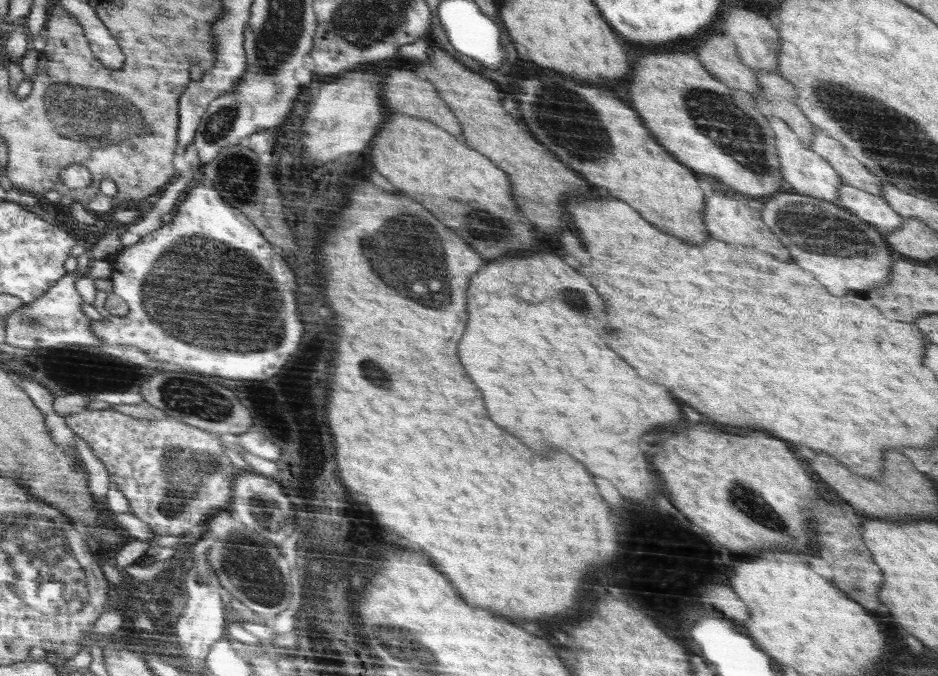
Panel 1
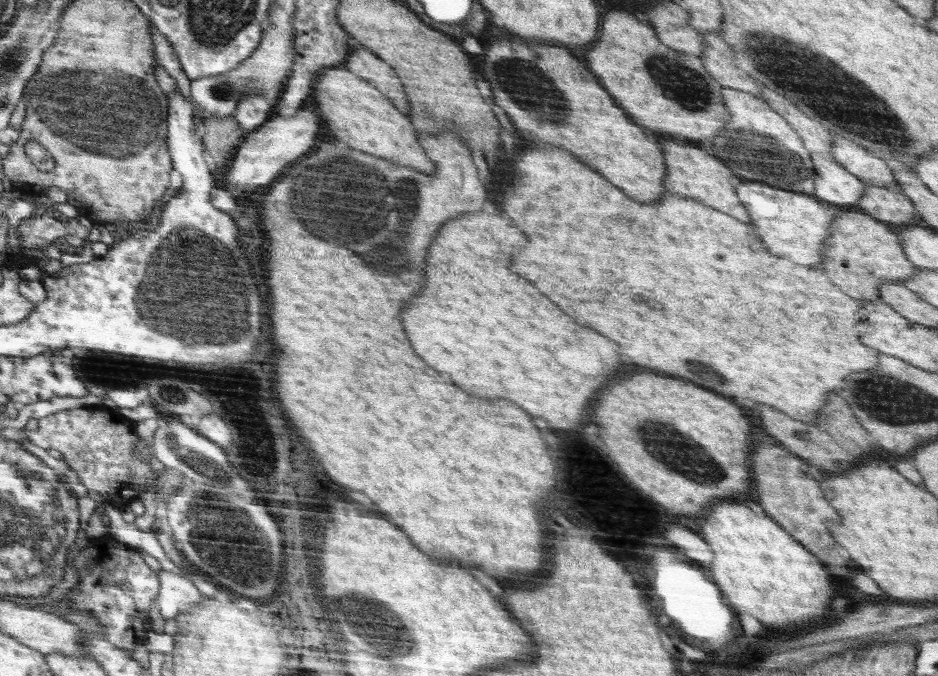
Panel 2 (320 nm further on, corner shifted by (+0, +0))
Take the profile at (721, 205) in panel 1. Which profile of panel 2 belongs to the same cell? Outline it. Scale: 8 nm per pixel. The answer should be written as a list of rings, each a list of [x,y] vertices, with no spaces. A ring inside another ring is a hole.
[[[662,136],[658,140],[658,146],[662,148],[664,154],[664,162],[666,164],[666,178],[664,178],[664,188],[668,192],[674,192],[678,196],[684,198],[694,198],[710,208],[722,210],[724,214],[730,214],[732,218],[738,218],[740,222],[750,222],[750,217],[746,214],[742,202],[738,200],[735,191],[736,180],[732,178],[735,176],[732,171],[724,166],[721,160],[712,156],[705,147],[698,146],[692,142],[690,144],[680,144],[674,138]],[[692,144],[692,146],[690,146]]]

